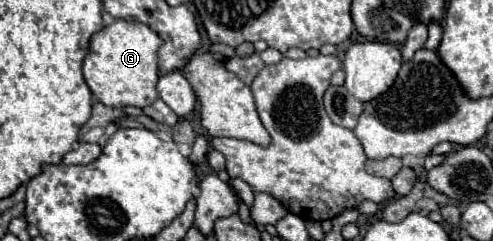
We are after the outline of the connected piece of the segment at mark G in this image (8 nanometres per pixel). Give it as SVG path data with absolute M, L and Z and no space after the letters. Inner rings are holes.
M115 20L105 26L101 32L91 36L89 54L83 62L83 76L94 99L105 106L139 106L145 108L153 104L159 94L155 84L159 80L157 68L157 48L161 46L161 38L149 26L139 22Z

